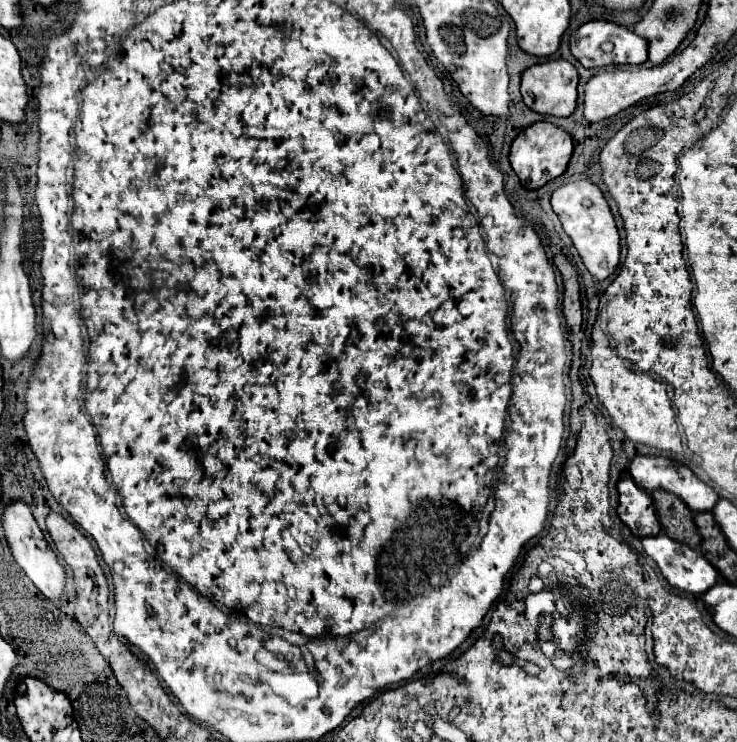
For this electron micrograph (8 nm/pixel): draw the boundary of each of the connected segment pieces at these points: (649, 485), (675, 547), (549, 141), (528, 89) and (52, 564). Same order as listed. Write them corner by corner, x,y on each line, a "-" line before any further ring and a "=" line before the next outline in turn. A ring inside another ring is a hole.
637,455
631,465
629,465
631,477
637,481
637,485
641,485
643,489
665,489
669,493
675,493
677,497
681,497
689,509
693,511
711,511
715,507
715,503
719,501
719,495
705,485
689,467
685,467
683,463
677,463
673,459
667,457
649,457
649,455
=
657,535
657,537
645,537
643,539
643,549
645,553
657,563
657,567
661,569
663,577
667,579
667,583
675,589
681,589
681,591
689,591
689,593
695,593
695,595
703,595
707,589
711,589
717,579
719,579
719,573
717,569
697,551
693,551
689,545
685,543
677,543
673,539
669,539
667,535
=
539,121
539,123
529,125
527,129
523,129
517,135
517,139
511,145
509,161
511,161
511,167
517,173
521,185
525,189
539,189
545,183
549,183
551,179
557,179
559,175
565,173
571,153
573,153
571,135
549,121
=
563,59
547,61
523,71
521,95
523,95
525,105
537,113
569,117
575,111
575,103
577,103
577,83
579,83
577,69
569,61
563,61
=
15,501
9,507
5,507
3,511
3,529
5,529
5,537
9,541
11,553
15,563
25,571
25,575
33,581
33,585
53,603
61,603
65,597
65,585
67,585
67,571
65,567
59,563
55,551
49,547
49,543
45,541
37,521
33,519
29,507
23,501

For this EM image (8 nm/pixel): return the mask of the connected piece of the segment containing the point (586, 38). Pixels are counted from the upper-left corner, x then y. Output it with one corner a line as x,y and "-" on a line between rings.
589,21
571,35
571,53
587,69
605,65
639,65
647,61
647,43
623,25
611,21

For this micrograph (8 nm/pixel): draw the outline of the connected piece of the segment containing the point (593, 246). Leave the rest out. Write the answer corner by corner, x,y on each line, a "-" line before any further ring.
591,181
567,183
553,193
551,205
553,205
553,211
557,213
557,217
561,219
565,233
571,237
575,249
579,251
589,273
597,281
613,275
617,265
619,265
619,257
621,257
619,231
617,231
617,225
615,225
615,217
609,209
609,205
607,205
603,193
599,191
599,187
593,185

